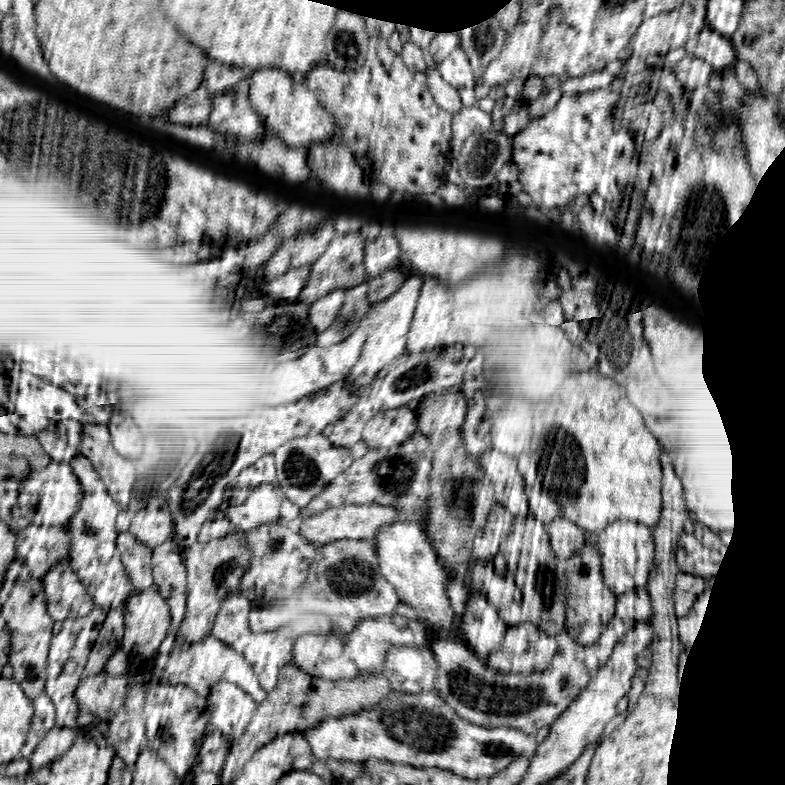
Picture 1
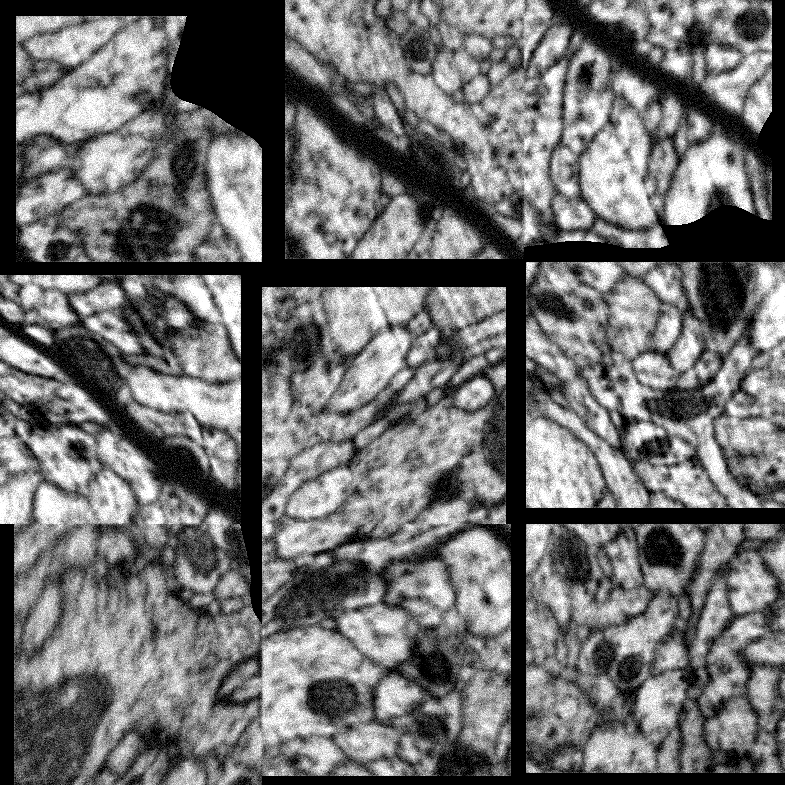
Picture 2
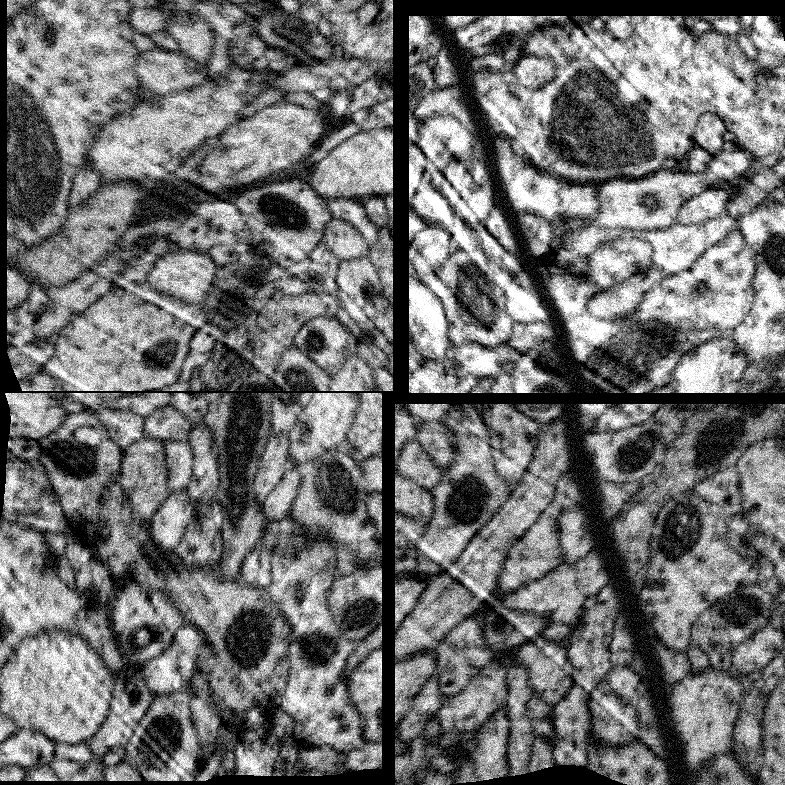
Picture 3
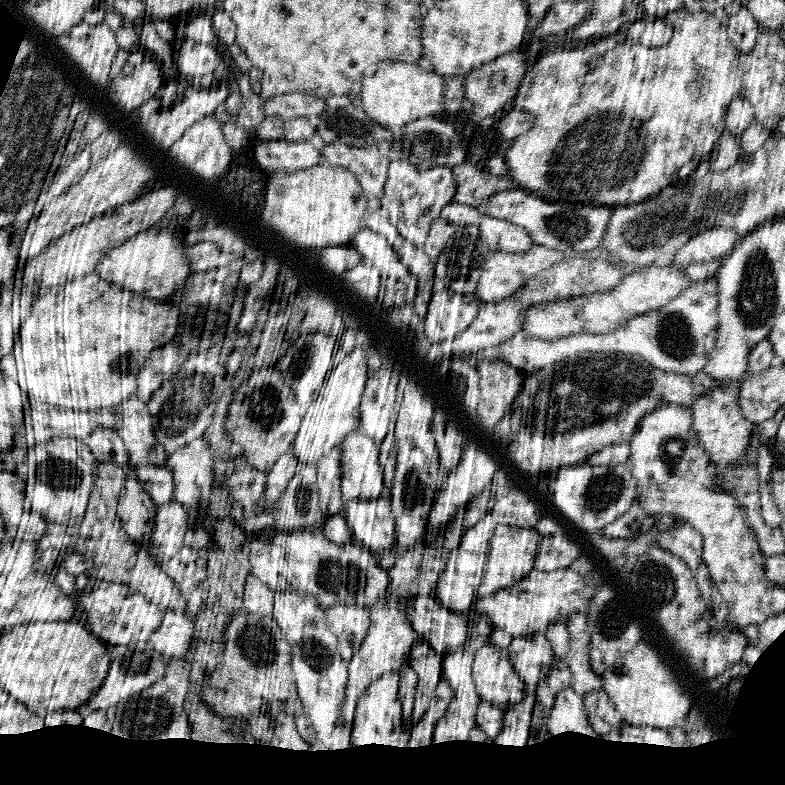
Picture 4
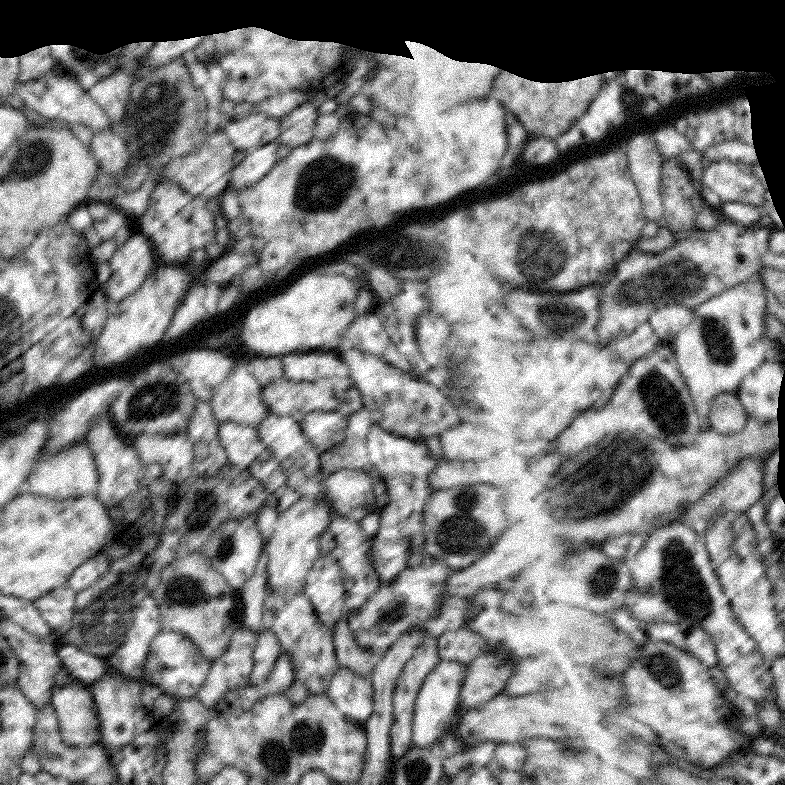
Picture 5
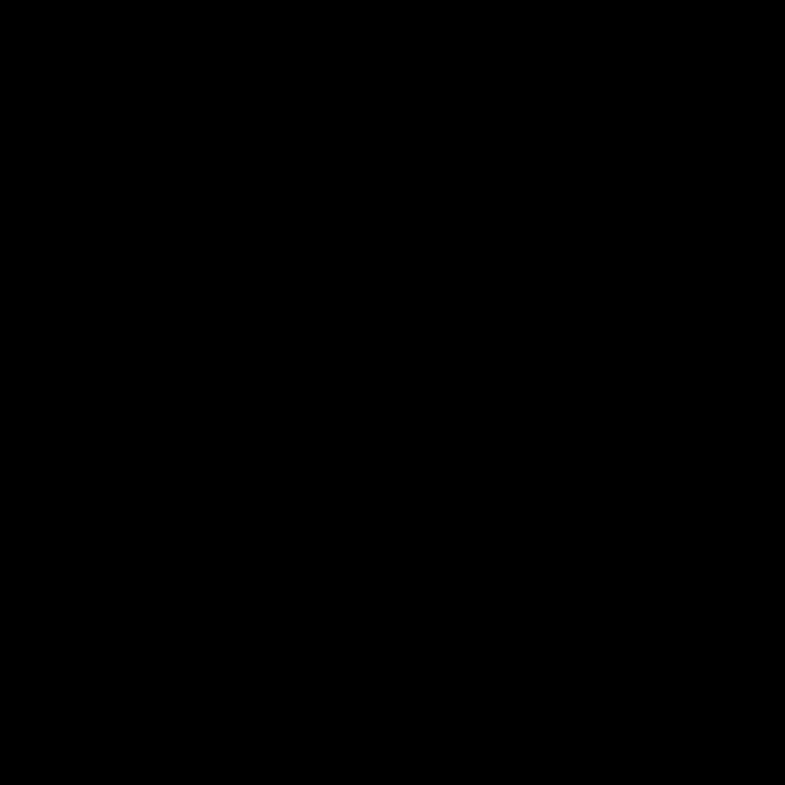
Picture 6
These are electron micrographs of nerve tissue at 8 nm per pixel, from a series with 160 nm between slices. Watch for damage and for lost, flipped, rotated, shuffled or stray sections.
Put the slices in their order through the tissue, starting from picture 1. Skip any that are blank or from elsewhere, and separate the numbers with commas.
1, 2, 3, 4, 5

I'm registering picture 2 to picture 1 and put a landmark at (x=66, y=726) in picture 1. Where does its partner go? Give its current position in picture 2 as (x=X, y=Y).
(x=539, y=179)

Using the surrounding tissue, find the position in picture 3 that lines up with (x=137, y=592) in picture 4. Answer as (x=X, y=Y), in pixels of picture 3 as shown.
(x=147, y=593)

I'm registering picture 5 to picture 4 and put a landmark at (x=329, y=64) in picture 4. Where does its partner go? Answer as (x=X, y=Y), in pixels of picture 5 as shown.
(x=326, y=228)

